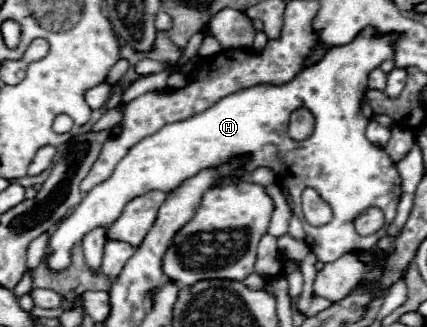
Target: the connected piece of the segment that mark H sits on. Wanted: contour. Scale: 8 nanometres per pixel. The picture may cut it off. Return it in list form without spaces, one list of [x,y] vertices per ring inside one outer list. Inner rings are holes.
[[[366,28],[350,44],[330,48],[320,62],[306,66],[296,78],[282,86],[260,84],[240,90],[188,120],[166,124],[156,134],[142,138],[120,160],[112,176],[86,192],[82,202],[74,206],[72,212],[58,224],[48,240],[50,256],[46,258],[46,266],[54,272],[66,270],[72,262],[72,248],[96,226],[108,228],[112,222],[116,222],[132,198],[152,190],[162,190],[168,194],[202,168],[220,166],[238,154],[250,154],[250,160],[246,162],[248,172],[258,166],[268,166],[276,172],[278,184],[290,190],[296,202],[294,212],[302,222],[304,216],[300,196],[304,188],[318,190],[330,204],[334,212],[332,222],[324,226],[310,226],[304,222],[304,240],[320,262],[334,262],[346,252],[370,250],[386,234],[396,216],[402,180],[388,154],[382,148],[372,146],[364,134],[368,118],[362,116],[362,98],[366,92],[368,74],[384,60],[392,58],[394,40],[396,34],[378,36],[372,28]],[[298,108],[308,108],[316,118],[314,134],[304,142],[292,140],[286,132],[288,118],[292,110]],[[370,206],[378,206],[384,212],[386,224],[370,236],[360,236],[354,230],[352,220]]]

